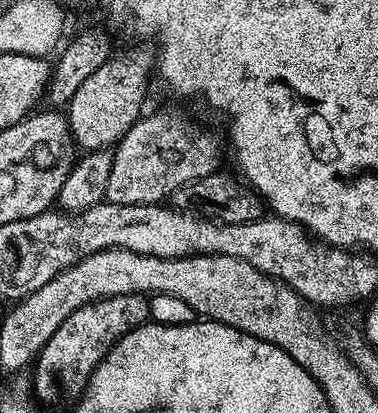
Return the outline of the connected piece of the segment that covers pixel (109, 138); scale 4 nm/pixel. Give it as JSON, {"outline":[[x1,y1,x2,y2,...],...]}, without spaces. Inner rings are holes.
{"outline":[[132,50,120,58,111,56,104,64,100,64,100,68,96,68,96,72,92,72,92,76,88,76,88,80,84,80,84,84,80,84,80,88,76,88,76,96,72,96,70,103,67,103,66,115,71,138,79,149,89,152,117,145,128,129,135,125,143,113,142,101,146,98,146,85,150,82,150,74,152,78,155,60,153,53,145,54,142,50]]}

